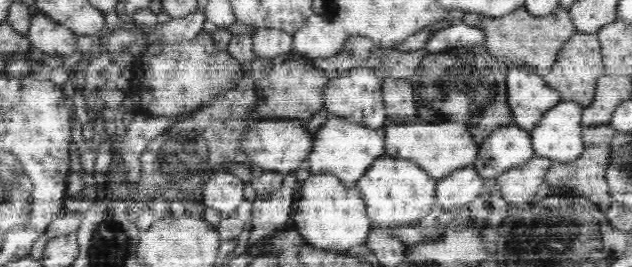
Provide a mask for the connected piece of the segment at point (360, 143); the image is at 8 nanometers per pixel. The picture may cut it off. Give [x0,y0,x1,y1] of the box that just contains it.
[305,116,385,185]

